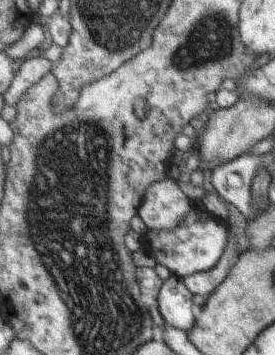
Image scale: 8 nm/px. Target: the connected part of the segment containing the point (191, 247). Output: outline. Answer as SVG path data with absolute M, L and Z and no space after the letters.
M190 205L188 215L182 219L176 228L164 231L149 231L148 230L148 251L158 259L158 264L161 264L165 268L168 268L172 275L177 276L180 279L186 276L211 270L220 260L226 259L226 250L229 245L230 235L230 221L226 218L220 218L218 215L208 212L208 217L203 218L199 214L199 211L194 208L194 205Z

